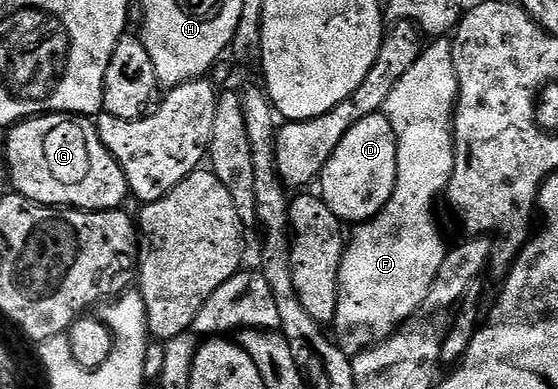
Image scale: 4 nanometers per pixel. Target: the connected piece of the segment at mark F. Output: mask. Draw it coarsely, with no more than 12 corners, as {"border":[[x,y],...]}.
{"border":[[435,38],[385,98],[389,202],[343,249],[333,339],[356,357],[425,302],[449,244],[457,70]]}

